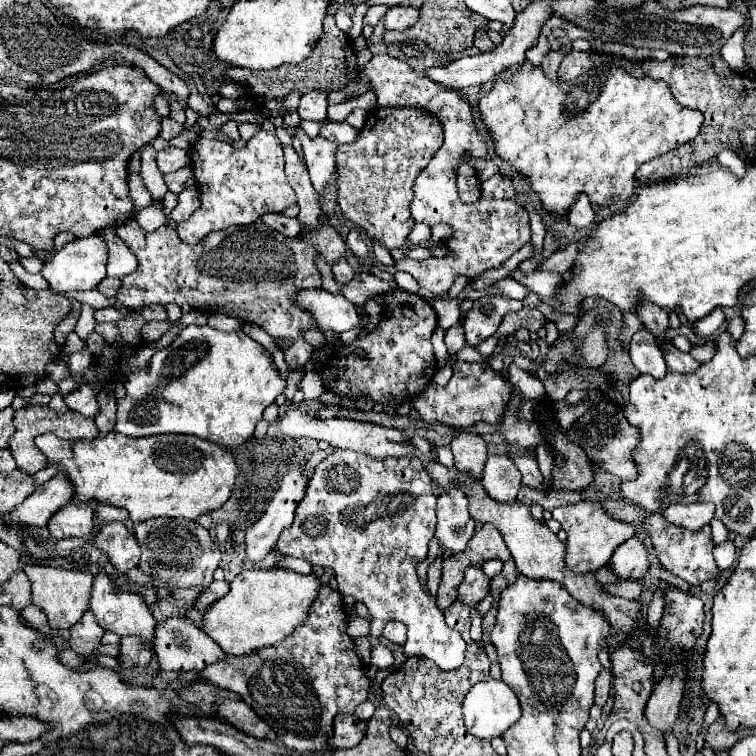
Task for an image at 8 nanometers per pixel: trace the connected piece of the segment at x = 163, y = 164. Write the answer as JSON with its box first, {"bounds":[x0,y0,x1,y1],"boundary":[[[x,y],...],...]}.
{"bounds":[157,147,191,173],"boundary":[[[167,147],[157,153],[157,167],[161,173],[171,173],[181,167],[187,167],[191,163],[189,153],[179,147]]]}

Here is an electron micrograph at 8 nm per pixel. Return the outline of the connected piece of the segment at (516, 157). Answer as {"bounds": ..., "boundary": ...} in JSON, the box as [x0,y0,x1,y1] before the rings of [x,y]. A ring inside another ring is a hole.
{"bounds":[479,53,703,217],"boundary":[[[593,53],[593,67],[591,67],[585,75],[577,77],[575,83],[549,81],[549,79],[543,75],[543,71],[539,71],[539,67],[533,67],[529,61],[523,63],[523,65],[519,65],[519,67],[515,67],[515,69],[509,69],[509,77],[507,77],[505,81],[499,79],[499,81],[493,85],[493,89],[487,93],[487,97],[483,97],[483,99],[479,101],[479,113],[481,113],[481,119],[483,119],[485,127],[487,127],[487,131],[489,131],[489,137],[491,137],[491,141],[493,141],[495,155],[497,155],[499,159],[511,163],[511,167],[517,171],[517,175],[523,175],[525,179],[529,179],[531,189],[537,193],[537,197],[539,197],[539,201],[541,201],[541,209],[547,211],[547,213],[551,213],[553,217],[563,217],[563,215],[567,215],[567,213],[571,211],[571,205],[579,199],[581,193],[585,193],[585,195],[589,197],[589,203],[591,203],[591,205],[613,205],[613,203],[625,203],[625,201],[629,201],[629,199],[635,195],[635,187],[637,187],[637,183],[635,183],[635,179],[633,179],[635,171],[637,171],[643,163],[647,163],[647,161],[651,161],[651,159],[655,159],[655,157],[661,157],[661,155],[673,151],[675,147],[679,147],[679,145],[689,143],[691,139],[695,139],[697,133],[699,133],[699,127],[701,127],[701,123],[703,123],[703,115],[701,115],[699,111],[681,107],[681,105],[673,99],[673,95],[671,95],[667,83],[653,81],[653,79],[649,79],[649,77],[633,79],[633,77],[631,77],[627,71],[623,71],[621,67],[605,63],[603,55],[597,55],[597,53]]]}

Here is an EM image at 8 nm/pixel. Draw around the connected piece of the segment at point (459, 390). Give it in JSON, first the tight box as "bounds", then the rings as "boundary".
{"bounds":[413,359,511,427],"boundary":[[[455,359],[453,377],[447,383],[447,387],[429,383],[425,393],[421,393],[419,399],[413,401],[413,409],[427,423],[439,421],[451,427],[469,427],[475,425],[477,421],[499,423],[509,397],[511,397],[511,385],[507,383],[505,377],[495,373],[487,363],[469,363],[469,361]]]}

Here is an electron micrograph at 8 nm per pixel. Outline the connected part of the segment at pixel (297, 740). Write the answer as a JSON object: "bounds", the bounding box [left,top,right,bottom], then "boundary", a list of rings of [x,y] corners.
{"bounds":[179,585,371,755],"boundary":[[[323,585],[319,591],[319,597],[315,599],[313,607],[309,609],[307,623],[297,627],[293,635],[289,635],[285,641],[275,643],[271,647],[257,649],[253,653],[243,655],[239,661],[237,657],[227,657],[221,663],[213,663],[205,667],[201,672],[179,672],[179,679],[185,681],[197,681],[205,679],[215,687],[233,691],[241,695],[241,699],[271,727],[275,727],[277,737],[281,743],[301,755],[317,755],[323,749],[329,747],[329,739],[333,737],[333,719],[339,713],[355,713],[357,705],[367,701],[367,693],[371,687],[371,681],[365,675],[365,665],[353,651],[353,641],[345,633],[347,627],[347,615],[343,611],[341,593],[333,591],[329,585]]]}

